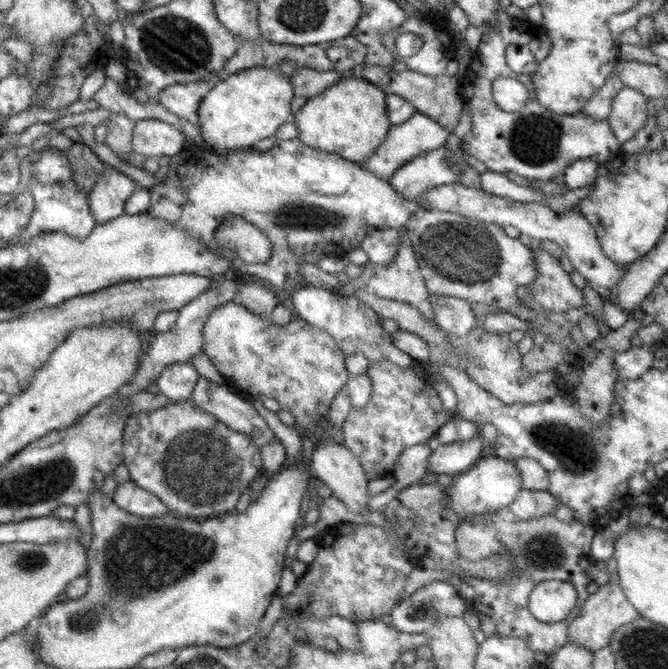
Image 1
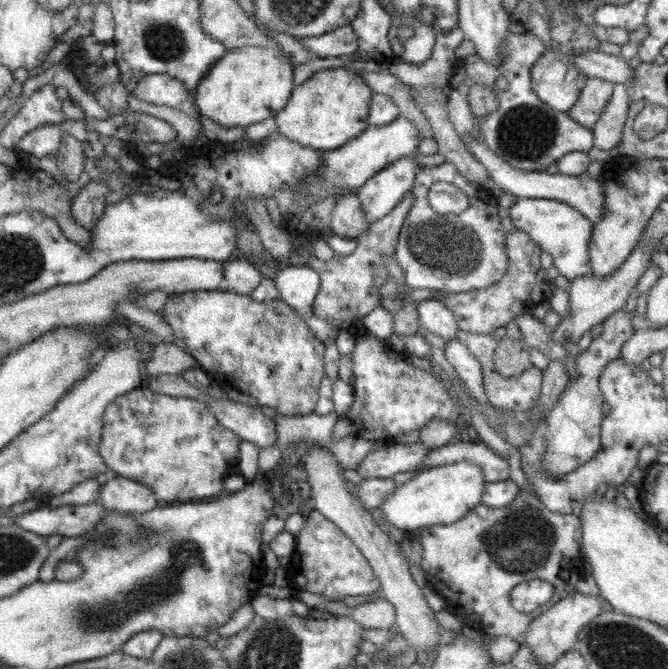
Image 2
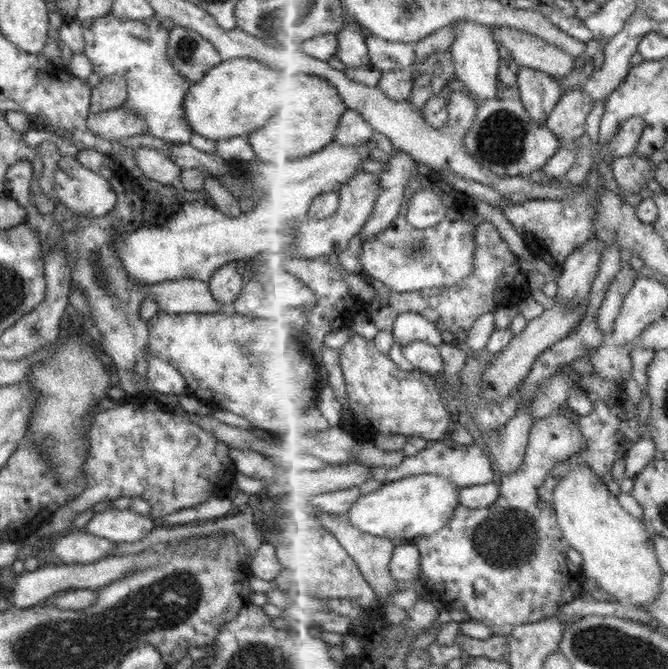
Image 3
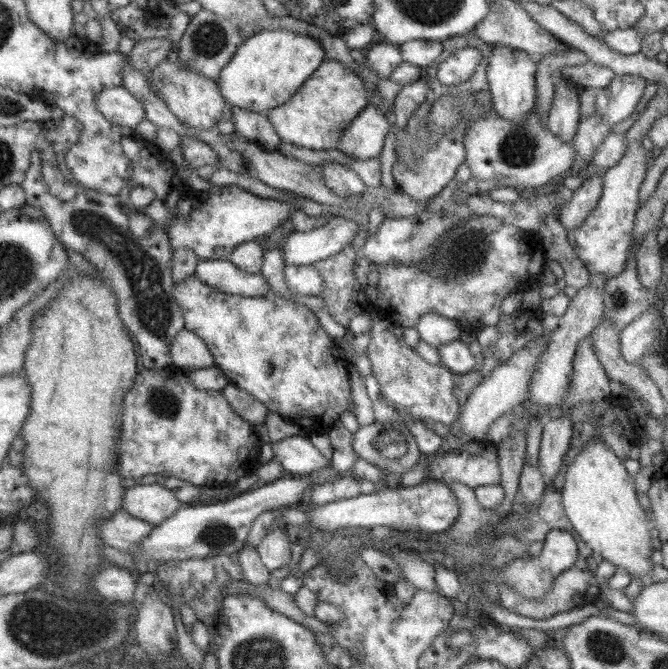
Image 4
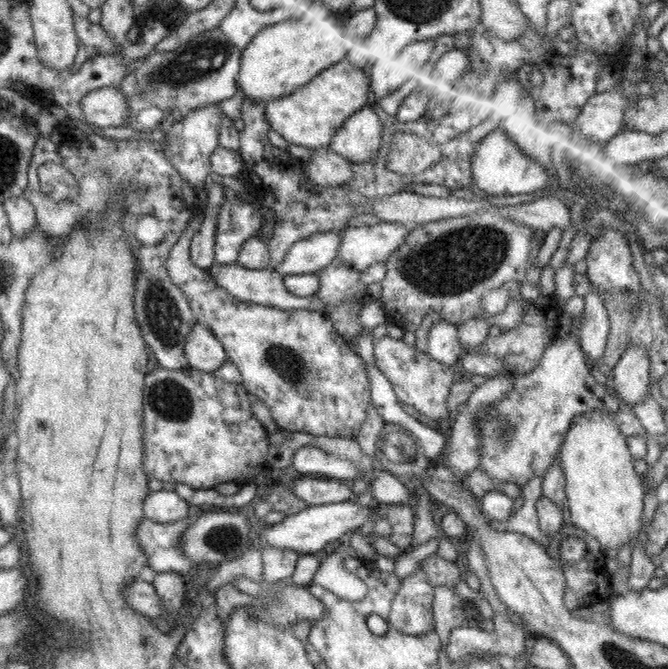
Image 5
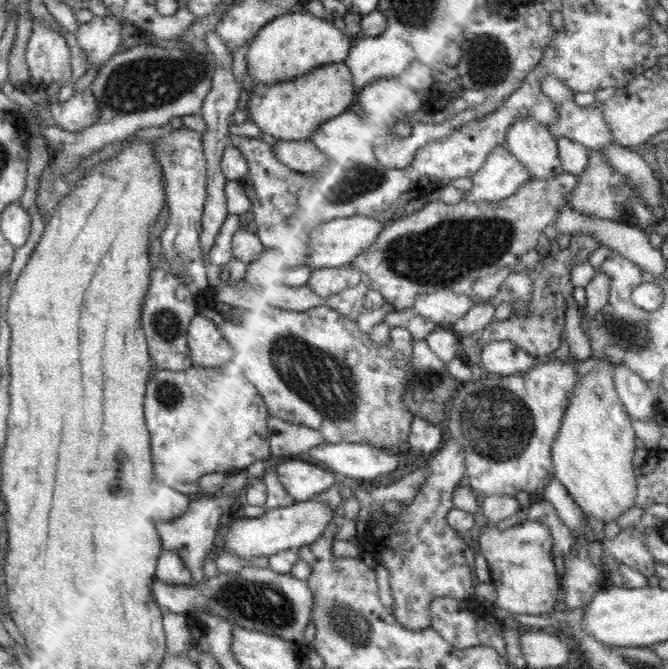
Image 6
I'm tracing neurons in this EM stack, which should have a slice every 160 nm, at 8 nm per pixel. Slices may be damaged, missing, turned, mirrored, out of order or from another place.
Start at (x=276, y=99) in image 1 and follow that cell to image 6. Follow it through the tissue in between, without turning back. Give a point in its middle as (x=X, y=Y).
(x=288, y=47)

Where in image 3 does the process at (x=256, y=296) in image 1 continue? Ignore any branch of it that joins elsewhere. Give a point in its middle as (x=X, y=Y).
(x=225, y=284)

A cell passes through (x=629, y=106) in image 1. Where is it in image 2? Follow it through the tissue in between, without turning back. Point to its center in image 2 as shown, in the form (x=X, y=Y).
(x=607, y=131)

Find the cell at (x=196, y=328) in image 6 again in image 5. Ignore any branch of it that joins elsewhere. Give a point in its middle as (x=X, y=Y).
(x=203, y=351)

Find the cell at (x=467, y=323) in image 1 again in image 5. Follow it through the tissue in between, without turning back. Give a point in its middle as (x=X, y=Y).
(x=442, y=342)

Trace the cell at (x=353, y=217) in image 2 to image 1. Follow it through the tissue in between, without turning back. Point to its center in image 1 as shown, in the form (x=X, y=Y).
(x=381, y=246)

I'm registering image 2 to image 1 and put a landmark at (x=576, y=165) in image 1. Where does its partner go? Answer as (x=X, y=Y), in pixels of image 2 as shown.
(x=561, y=160)

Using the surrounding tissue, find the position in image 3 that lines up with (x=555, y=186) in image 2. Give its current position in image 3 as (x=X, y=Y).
(x=532, y=187)

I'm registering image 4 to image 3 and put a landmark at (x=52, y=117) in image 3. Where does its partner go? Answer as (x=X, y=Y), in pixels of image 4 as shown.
(x=77, y=92)

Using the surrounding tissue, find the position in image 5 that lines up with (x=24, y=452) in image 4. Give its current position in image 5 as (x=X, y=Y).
(x=28, y=455)

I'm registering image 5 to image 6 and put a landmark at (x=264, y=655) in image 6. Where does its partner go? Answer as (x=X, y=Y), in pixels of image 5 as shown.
(x=266, y=662)

